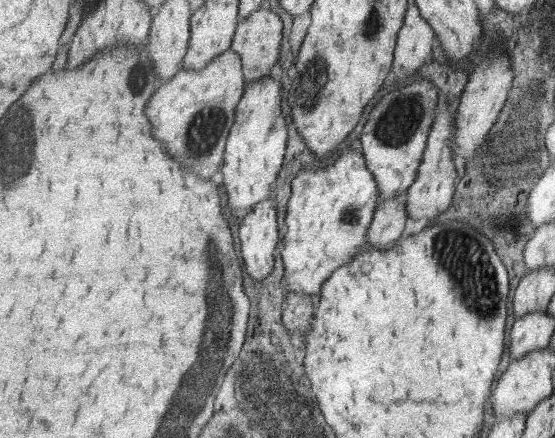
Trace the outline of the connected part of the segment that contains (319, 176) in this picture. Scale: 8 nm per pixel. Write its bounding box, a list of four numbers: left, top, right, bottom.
[283,148,381,294]

